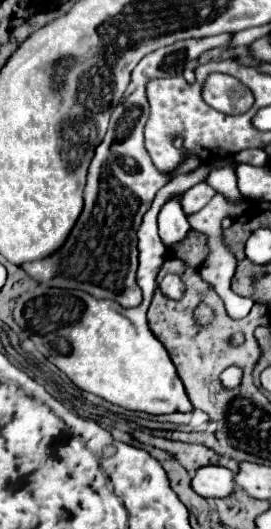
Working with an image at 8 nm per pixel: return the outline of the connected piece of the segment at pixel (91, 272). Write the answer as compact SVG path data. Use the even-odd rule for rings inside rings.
M231 34L181 40L145 56L131 74L131 84L115 108L109 130L103 142L95 148L95 156L87 170L85 206L69 232L65 244L51 256L35 262L25 262L21 268L37 282L57 288L77 288L95 298L109 298L125 308L135 308L141 302L141 288L135 282L137 272L137 234L133 228L141 226L145 212L149 210L155 194L169 182L169 176L159 172L145 146L143 128L149 120L149 102L145 86L153 78L165 78L175 72L183 72L185 56L195 60L203 52L229 44Z

